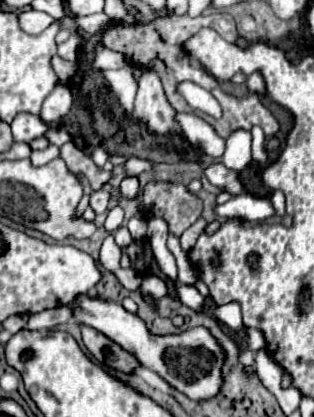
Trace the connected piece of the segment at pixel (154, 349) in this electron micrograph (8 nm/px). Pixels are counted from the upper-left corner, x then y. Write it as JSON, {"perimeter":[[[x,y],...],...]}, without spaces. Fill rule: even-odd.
{"perimeter":[[[81,293],[79,297],[75,297],[75,301],[71,301],[69,307],[77,323],[97,329],[99,333],[119,343],[125,351],[131,351],[141,361],[143,367],[159,373],[169,385],[177,387],[189,399],[203,401],[211,399],[221,391],[221,365],[225,355],[207,329],[199,327],[199,329],[187,329],[181,335],[159,337],[149,333],[145,323],[137,315],[127,313],[121,303],[103,299],[99,295],[91,297],[89,293]]]}

